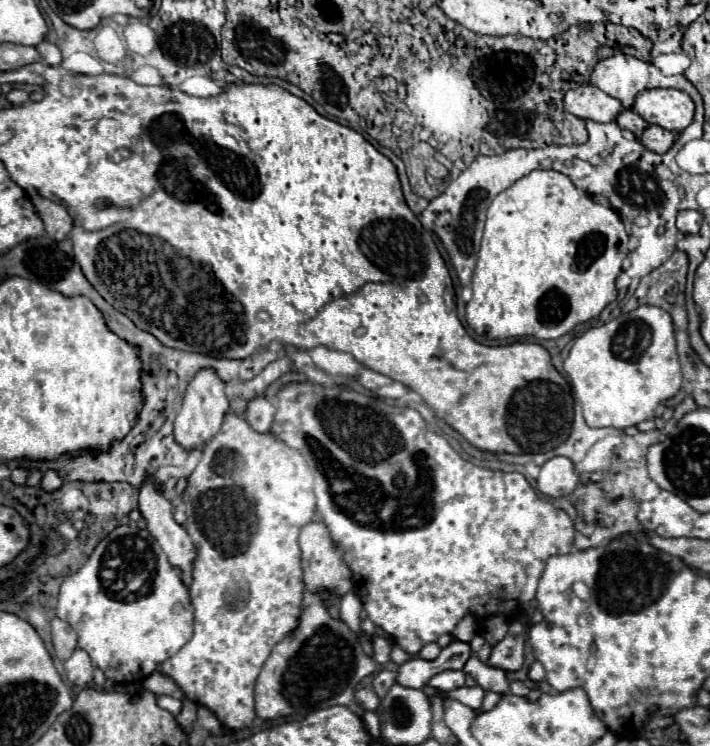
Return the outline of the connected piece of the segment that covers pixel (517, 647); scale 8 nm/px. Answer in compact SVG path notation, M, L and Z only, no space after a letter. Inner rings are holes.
M512 621L508 635L492 647L488 665L502 671L518 671L524 665L524 637L526 627L520 621Z

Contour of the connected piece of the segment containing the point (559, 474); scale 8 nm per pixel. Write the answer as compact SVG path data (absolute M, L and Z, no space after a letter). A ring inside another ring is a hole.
M552 457L542 465L538 489L548 497L570 495L578 485L578 471L568 457Z

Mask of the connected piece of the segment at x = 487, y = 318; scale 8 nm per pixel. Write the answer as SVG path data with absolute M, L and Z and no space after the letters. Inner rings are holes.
M532 171L504 189L488 207L482 247L472 277L474 295L466 305L466 321L476 333L490 339L558 339L576 325L598 317L616 299L618 289L614 281L628 253L628 233L612 207L596 203L560 171Z

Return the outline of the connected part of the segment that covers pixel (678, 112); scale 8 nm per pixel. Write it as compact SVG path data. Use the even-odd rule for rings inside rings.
M676 89L642 91L632 109L650 125L660 125L672 133L684 131L694 121L694 101Z

